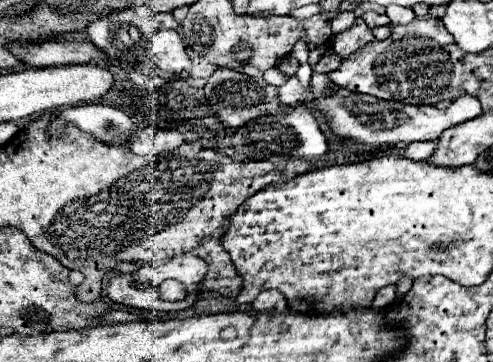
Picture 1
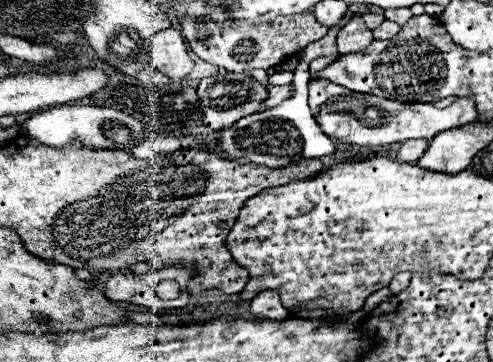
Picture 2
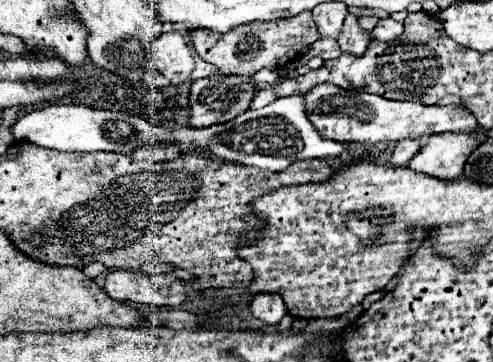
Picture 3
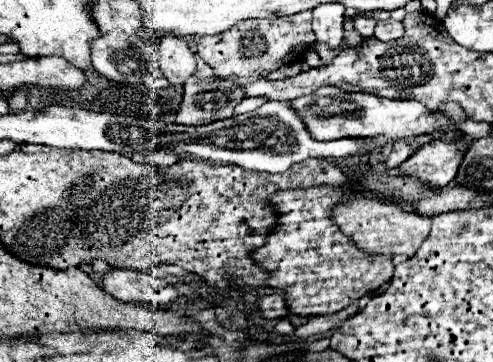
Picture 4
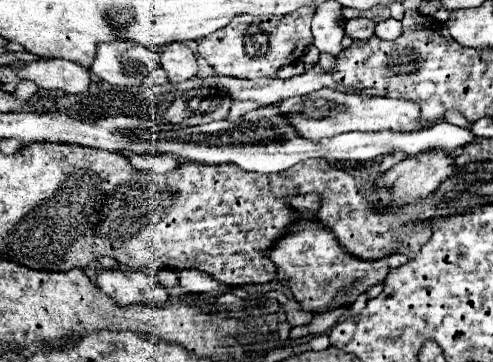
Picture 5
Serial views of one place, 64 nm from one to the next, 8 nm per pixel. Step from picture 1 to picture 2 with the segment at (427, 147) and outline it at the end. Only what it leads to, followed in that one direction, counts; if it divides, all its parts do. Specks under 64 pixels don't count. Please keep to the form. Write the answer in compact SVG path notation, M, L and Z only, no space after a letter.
M406 140L406 142L402 142L402 146L398 150L398 160L416 162L424 154L426 146L428 146L428 140Z

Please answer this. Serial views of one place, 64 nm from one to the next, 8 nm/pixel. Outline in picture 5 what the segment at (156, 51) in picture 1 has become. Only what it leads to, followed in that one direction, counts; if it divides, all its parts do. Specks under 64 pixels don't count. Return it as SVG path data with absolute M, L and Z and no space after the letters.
M180 42L168 44L164 48L162 56L160 56L160 62L162 62L162 68L166 70L166 74L168 74L172 84L178 84L178 82L184 82L188 78L194 78L196 72L198 72L194 52L188 46L180 44Z

